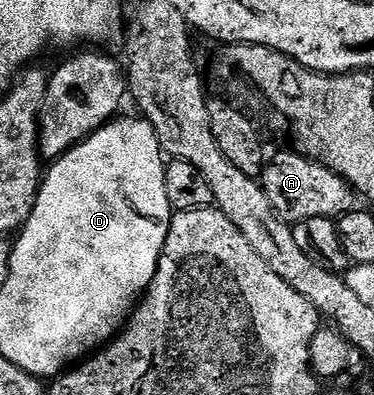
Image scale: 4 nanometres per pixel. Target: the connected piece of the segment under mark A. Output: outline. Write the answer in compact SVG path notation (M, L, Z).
M300 151L281 152L268 157L259 177L261 189L267 194L274 212L285 222L307 218L336 218L354 211L355 193L339 174Z

